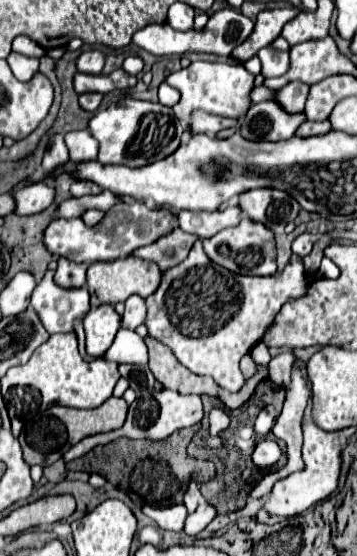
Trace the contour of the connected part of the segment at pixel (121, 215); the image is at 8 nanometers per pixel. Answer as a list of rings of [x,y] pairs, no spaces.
[[[133,201],[133,203],[115,205],[115,209],[109,209],[103,221],[95,227],[87,227],[83,219],[51,221],[43,233],[43,243],[51,255],[59,255],[75,263],[89,265],[95,261],[111,261],[111,259],[127,257],[131,255],[133,249],[157,241],[157,237],[169,233],[171,229],[173,229],[173,217],[169,217],[169,213],[153,211],[143,201]]]

